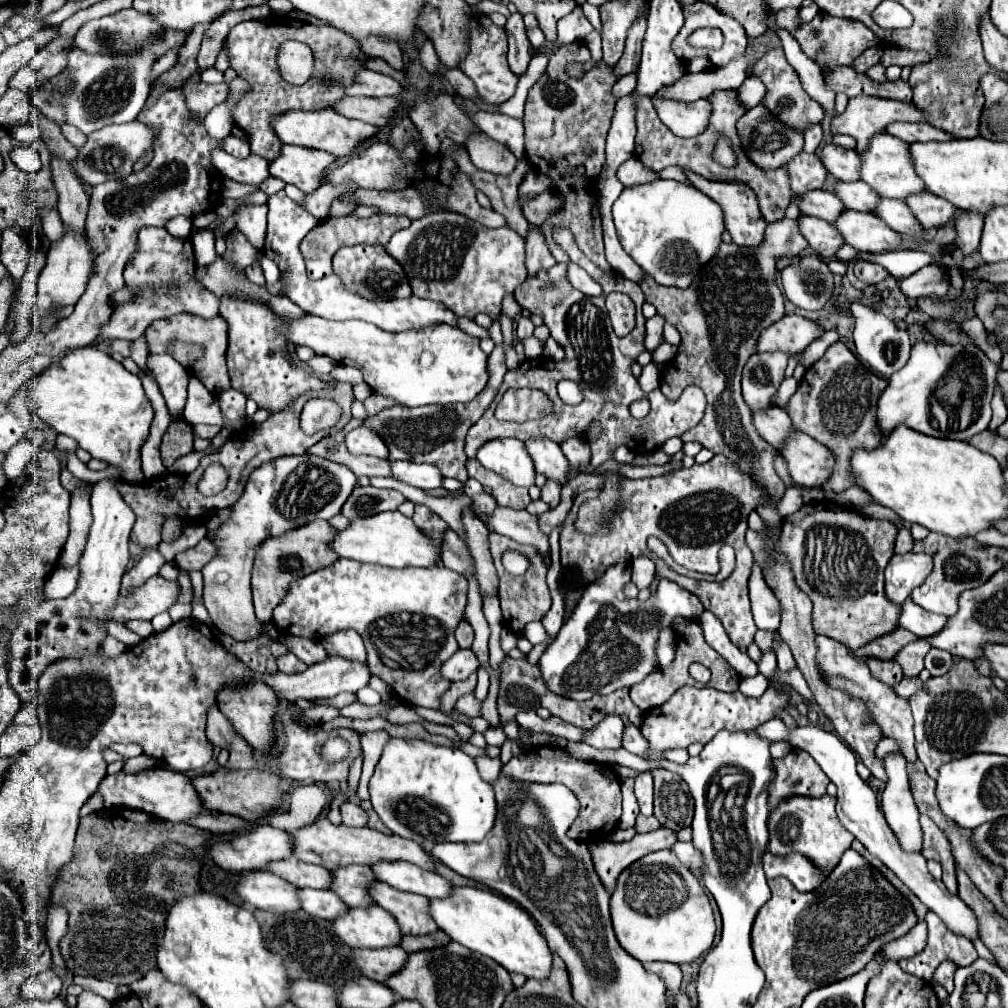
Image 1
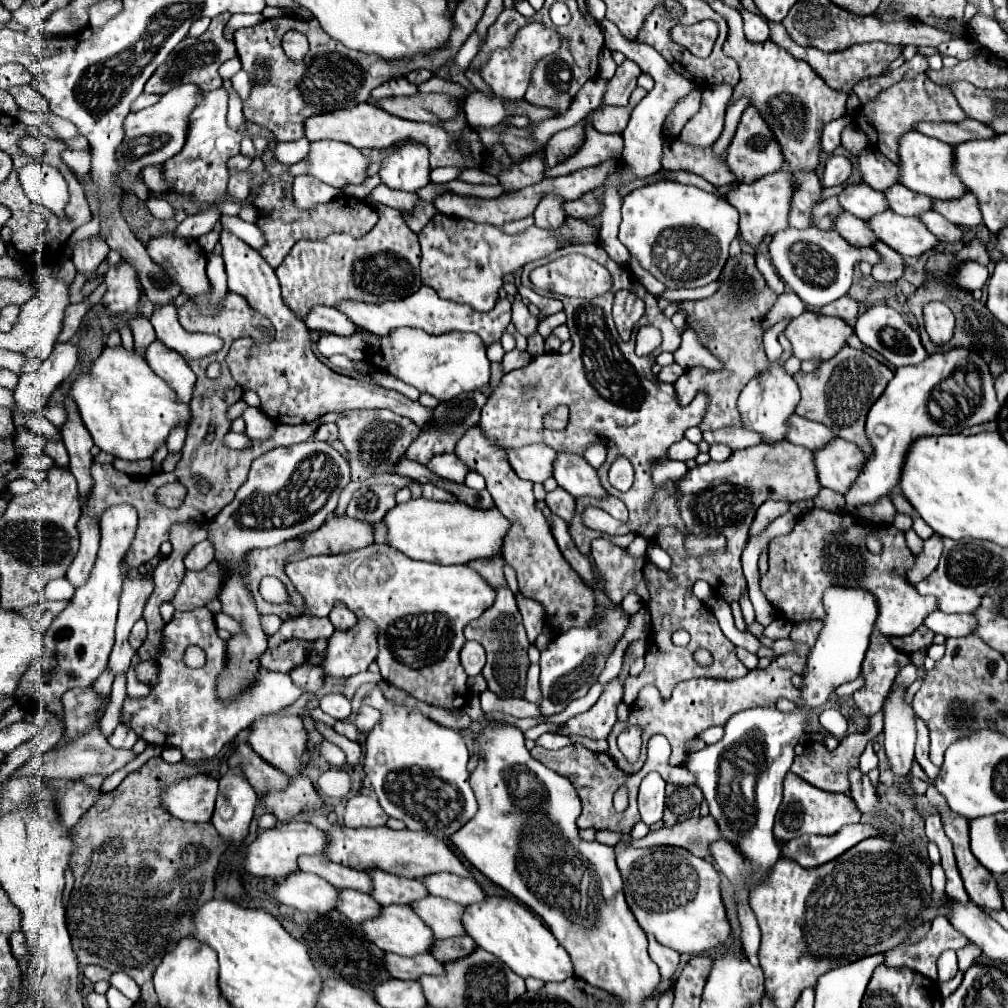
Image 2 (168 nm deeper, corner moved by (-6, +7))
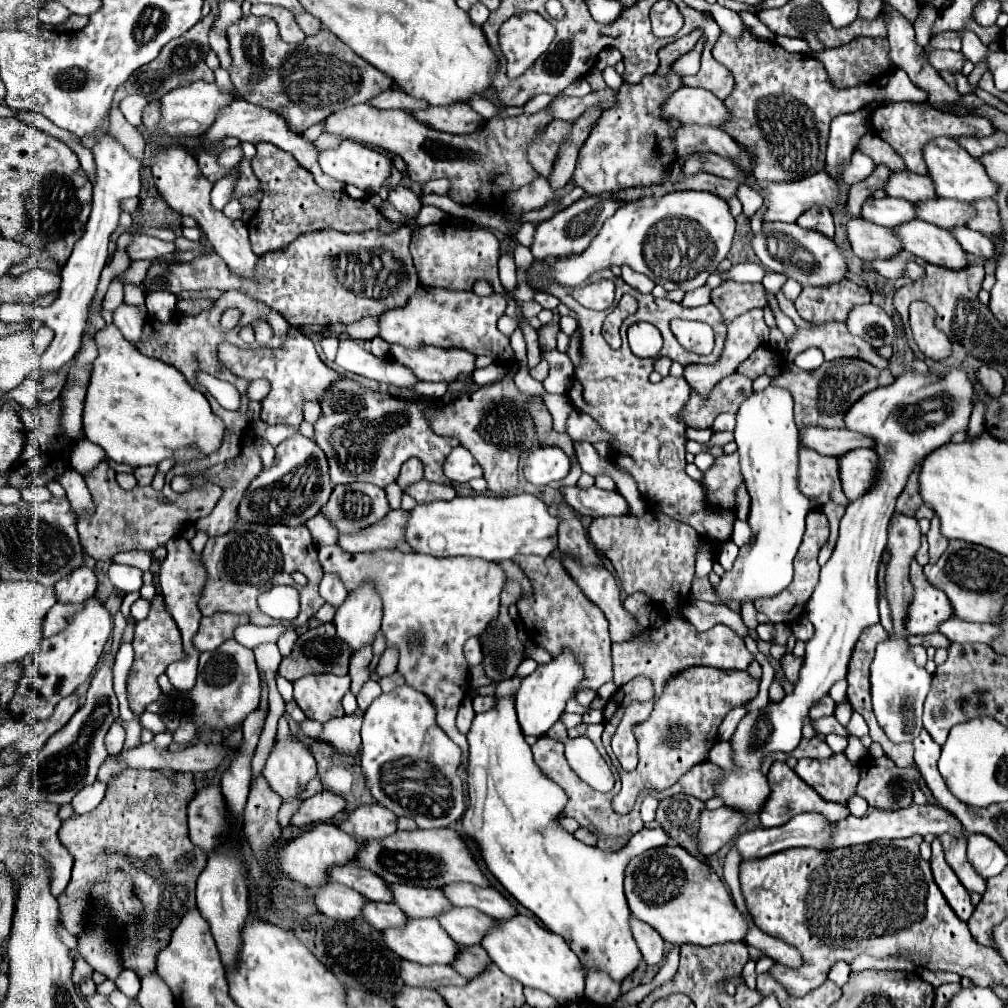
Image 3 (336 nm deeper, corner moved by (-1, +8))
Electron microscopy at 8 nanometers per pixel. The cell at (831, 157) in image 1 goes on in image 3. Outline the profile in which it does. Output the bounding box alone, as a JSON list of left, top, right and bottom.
[883,170,937,202]

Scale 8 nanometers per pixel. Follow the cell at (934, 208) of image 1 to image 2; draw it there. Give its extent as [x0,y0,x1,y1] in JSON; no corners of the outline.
[934,193,982,227]

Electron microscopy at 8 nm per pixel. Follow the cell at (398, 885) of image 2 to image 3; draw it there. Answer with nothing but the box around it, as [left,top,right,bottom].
[391,884,453,918]

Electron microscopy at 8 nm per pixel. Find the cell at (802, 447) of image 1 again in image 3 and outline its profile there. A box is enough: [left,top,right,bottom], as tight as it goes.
[839,448,879,500]

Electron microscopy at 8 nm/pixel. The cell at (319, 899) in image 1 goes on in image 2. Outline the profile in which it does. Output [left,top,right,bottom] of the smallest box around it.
[336,889,380,923]

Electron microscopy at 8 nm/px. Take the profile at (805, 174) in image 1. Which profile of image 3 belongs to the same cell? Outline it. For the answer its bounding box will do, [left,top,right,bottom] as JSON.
[839,150,875,184]

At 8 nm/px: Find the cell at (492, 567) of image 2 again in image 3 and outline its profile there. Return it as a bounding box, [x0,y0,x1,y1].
[499,560,533,608]

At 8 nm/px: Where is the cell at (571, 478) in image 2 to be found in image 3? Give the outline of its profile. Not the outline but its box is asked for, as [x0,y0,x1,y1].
[561,486,629,518]

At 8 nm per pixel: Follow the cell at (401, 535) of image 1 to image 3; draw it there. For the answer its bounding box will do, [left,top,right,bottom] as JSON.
[405,494,559,560]

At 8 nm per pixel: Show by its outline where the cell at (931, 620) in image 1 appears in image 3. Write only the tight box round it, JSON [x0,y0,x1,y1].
[939,618,1001,644]

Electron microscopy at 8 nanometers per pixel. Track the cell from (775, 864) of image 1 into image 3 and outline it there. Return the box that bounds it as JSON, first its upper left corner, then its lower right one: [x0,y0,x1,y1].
[831,804,969,848]

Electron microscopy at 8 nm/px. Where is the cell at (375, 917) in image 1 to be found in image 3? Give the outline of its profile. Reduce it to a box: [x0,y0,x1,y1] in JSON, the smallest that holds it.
[383,918,461,966]

